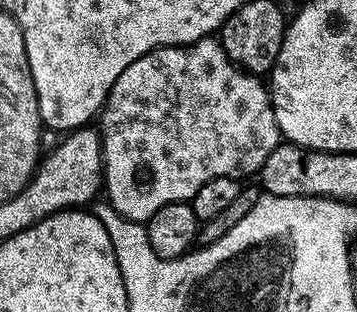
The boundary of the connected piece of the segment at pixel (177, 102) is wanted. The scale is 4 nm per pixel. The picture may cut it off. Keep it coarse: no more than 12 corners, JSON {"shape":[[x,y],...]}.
{"shape":[[211,35],[128,63],[104,197],[149,221],[280,144],[269,88]]}

